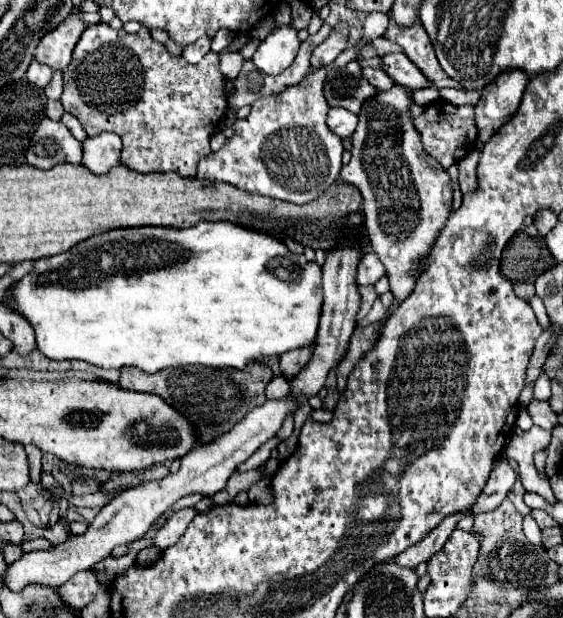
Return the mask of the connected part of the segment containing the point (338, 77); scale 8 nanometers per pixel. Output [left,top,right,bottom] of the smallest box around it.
[324,61,378,113]

